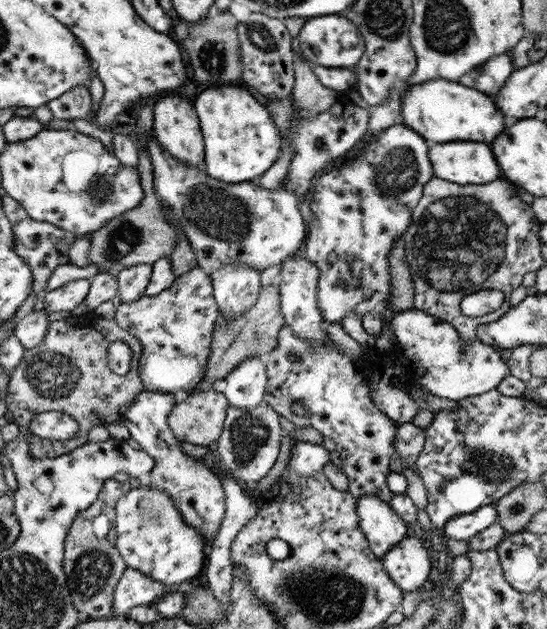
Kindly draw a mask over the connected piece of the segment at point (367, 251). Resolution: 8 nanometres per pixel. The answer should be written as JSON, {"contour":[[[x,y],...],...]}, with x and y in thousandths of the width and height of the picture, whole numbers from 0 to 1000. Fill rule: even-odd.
{"contour":[[[739,196],[722,197],[713,203],[707,203],[704,210],[697,210],[691,216],[686,216],[684,223],[678,223],[669,231],[669,238],[662,245],[656,245],[647,251],[638,248],[634,253],[627,253],[618,262],[601,267],[596,273],[590,273],[574,285],[567,323],[574,350],[569,350],[565,356],[569,370],[565,370],[565,377],[561,377],[561,390],[558,390],[558,404],[554,409],[583,428],[581,491],[598,515],[623,515],[642,496],[660,502],[671,498],[691,499],[698,504],[700,512],[704,512],[704,504],[709,501],[707,480],[711,480],[711,404],[715,404],[715,394],[718,394],[718,388],[726,385],[726,378],[739,375],[742,366],[750,362],[755,350],[755,334],[761,331],[766,318],[771,316],[781,291],[793,281],[793,267],[792,258],[786,254],[784,248],[784,234],[786,227],[781,221],[770,218],[764,211],[759,211],[759,207],[751,205],[748,199],[740,199]]]}

